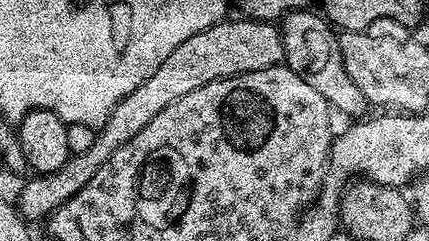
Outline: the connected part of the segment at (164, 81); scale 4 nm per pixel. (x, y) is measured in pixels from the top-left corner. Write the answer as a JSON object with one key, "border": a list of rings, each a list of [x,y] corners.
{"border":[[[241,19],[230,22],[220,20],[208,30],[200,30],[200,34],[192,34],[192,38],[180,42],[180,46],[164,58],[160,70],[156,70],[152,78],[140,82],[132,94],[115,106],[112,114],[97,129],[90,149],[84,150],[84,154],[71,156],[64,166],[60,166],[60,170],[31,175],[16,199],[16,207],[23,220],[45,221],[57,208],[66,205],[68,198],[75,196],[80,189],[88,186],[88,182],[92,182],[92,178],[96,178],[100,166],[104,166],[104,162],[108,162],[120,146],[132,142],[132,138],[136,138],[136,134],[140,134],[140,130],[144,130],[144,126],[148,126],[148,122],[152,122],[164,106],[172,106],[176,98],[184,98],[184,94],[192,94],[192,90],[200,90],[200,86],[208,86],[208,82],[224,77],[277,67],[285,59],[281,29],[271,21]]]}

